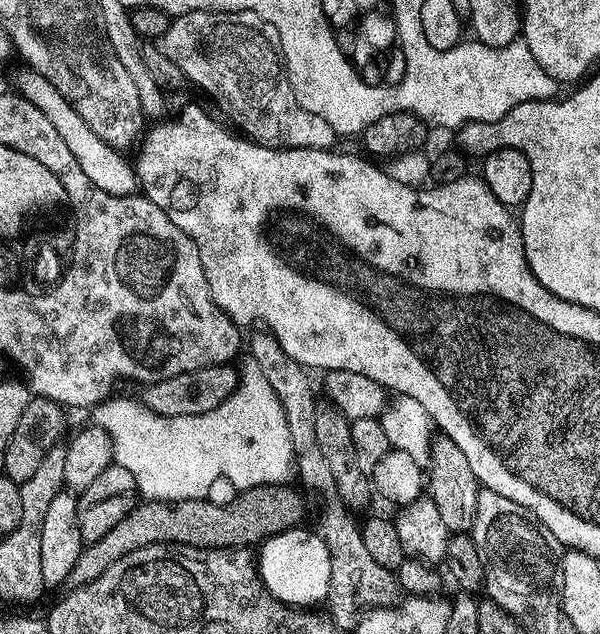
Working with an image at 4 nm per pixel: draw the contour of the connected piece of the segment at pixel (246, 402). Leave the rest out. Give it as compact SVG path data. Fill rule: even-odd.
M253 364L247 366L246 371L244 369L241 371L239 384L232 392L232 396L228 396L228 400L224 400L224 404L220 404L212 412L201 414L200 416L164 418L159 414L153 414L144 404L134 404L130 400L118 400L114 404L102 402L93 407L93 425L104 428L108 432L108 436L112 440L112 448L114 449L114 462L117 465L128 468L128 472L132 472L136 476L138 492L143 499L153 500L155 502L175 502L176 500L205 498L209 486L212 485L212 480L220 480L221 478L230 480L234 487L241 492L253 486L267 486L268 484L276 484L277 482L285 483L289 479L286 478L289 474L291 477L292 471L294 470L294 453L292 452L292 439L288 437L288 423L284 420L284 408L280 408L280 400L276 396L276 392L272 392L272 384L268 384L268 380L264 380L264 372L260 372L260 368Z

